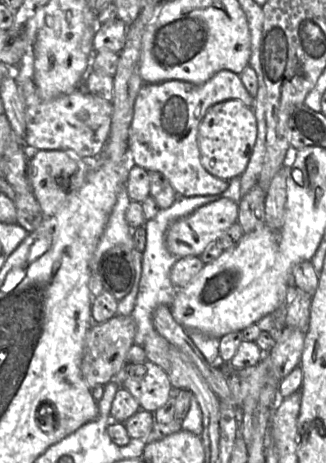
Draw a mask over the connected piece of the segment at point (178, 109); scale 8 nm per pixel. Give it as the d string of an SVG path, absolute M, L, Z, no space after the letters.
M226 69L218 71L201 85L183 80L143 83L135 100L134 117L129 132L130 163L147 171L162 173L178 196L223 193L228 188L229 181L213 176L200 162L198 129L212 105L229 99L240 100L248 107L254 105L254 98L245 88L240 75Z

